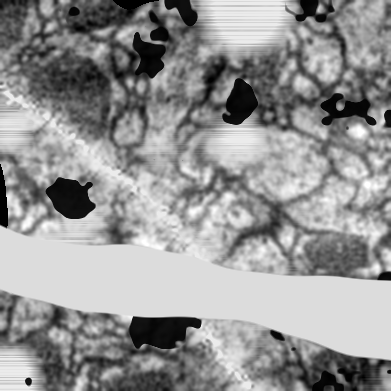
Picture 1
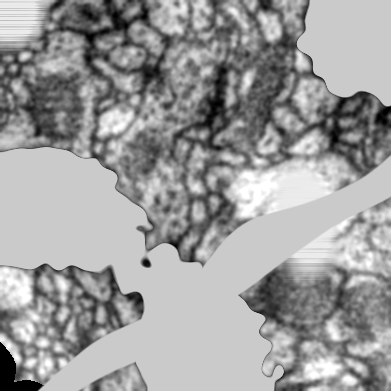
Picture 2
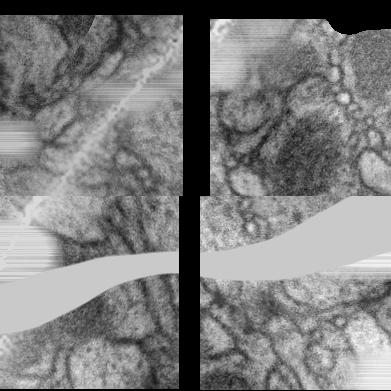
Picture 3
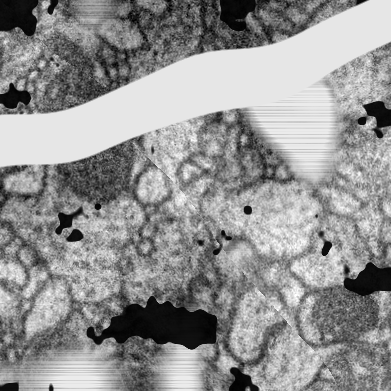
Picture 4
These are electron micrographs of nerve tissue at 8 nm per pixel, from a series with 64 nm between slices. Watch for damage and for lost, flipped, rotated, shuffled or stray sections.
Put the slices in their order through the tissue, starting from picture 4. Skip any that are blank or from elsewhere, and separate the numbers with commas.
4, 1, 3, 2

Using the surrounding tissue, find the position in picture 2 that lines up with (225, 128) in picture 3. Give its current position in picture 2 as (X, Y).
(152, 68)

